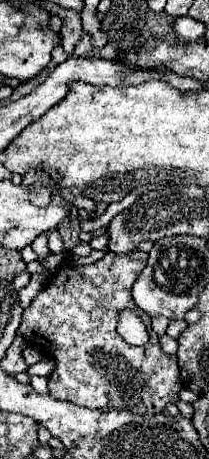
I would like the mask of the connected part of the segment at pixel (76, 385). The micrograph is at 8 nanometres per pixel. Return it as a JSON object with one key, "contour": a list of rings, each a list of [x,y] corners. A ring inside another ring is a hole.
{"contour":[[[135,250],[135,254],[129,254],[127,258],[119,258],[117,254],[107,252],[101,260],[97,260],[97,262],[91,264],[91,266],[69,266],[69,264],[63,264],[63,266],[55,272],[55,276],[49,280],[49,284],[45,284],[45,288],[31,300],[31,306],[23,312],[23,320],[21,320],[19,332],[23,334],[23,338],[25,338],[29,344],[41,348],[45,354],[53,356],[59,364],[65,364],[65,366],[57,366],[57,370],[55,370],[55,372],[51,374],[51,378],[49,378],[49,396],[51,396],[51,398],[63,400],[63,402],[71,402],[71,404],[79,404],[79,406],[85,406],[85,408],[99,408],[99,410],[103,410],[103,408],[121,408],[121,410],[133,410],[133,412],[137,412],[137,414],[157,414],[157,412],[163,412],[169,402],[177,402],[177,400],[179,400],[177,392],[179,392],[179,388],[181,388],[183,384],[181,384],[181,376],[179,376],[179,368],[177,368],[177,358],[175,358],[175,356],[167,356],[167,354],[161,350],[157,334],[153,332],[151,326],[147,326],[147,322],[149,322],[151,318],[147,318],[145,314],[139,314],[139,312],[141,312],[139,306],[135,306],[135,302],[133,302],[133,298],[131,298],[131,286],[133,286],[133,282],[139,278],[139,274],[141,274],[141,270],[143,270],[145,264],[147,264],[147,252],[141,252],[141,250]],[[121,310],[137,312],[137,316],[143,320],[143,324],[147,326],[147,332],[149,332],[149,342],[147,342],[145,346],[131,346],[131,344],[127,344],[127,342],[119,336],[119,332],[117,332],[117,322],[119,322],[119,312],[121,312]]]}

